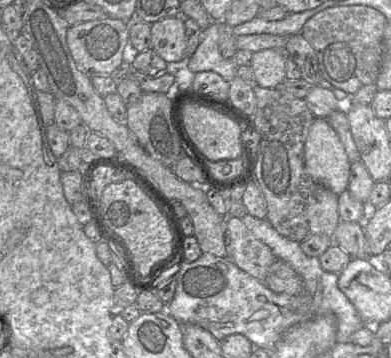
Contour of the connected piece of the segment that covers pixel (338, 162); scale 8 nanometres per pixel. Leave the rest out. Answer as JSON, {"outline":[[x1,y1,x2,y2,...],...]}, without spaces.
{"outline":[[326,118,313,119,304,144,303,160,310,177,336,195,348,189,351,163]]}

